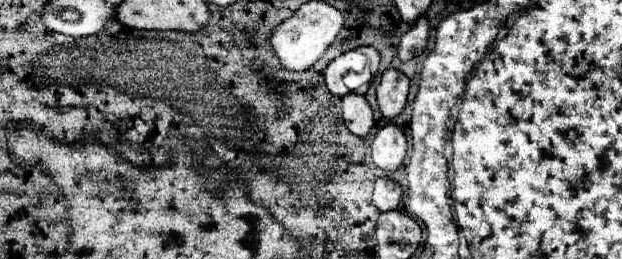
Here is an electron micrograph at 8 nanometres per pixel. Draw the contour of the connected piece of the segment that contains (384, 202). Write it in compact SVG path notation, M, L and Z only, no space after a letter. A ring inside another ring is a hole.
M380 177L376 179L374 183L374 205L380 209L380 211L392 211L398 207L402 199L402 189L396 181L388 179L388 177Z

